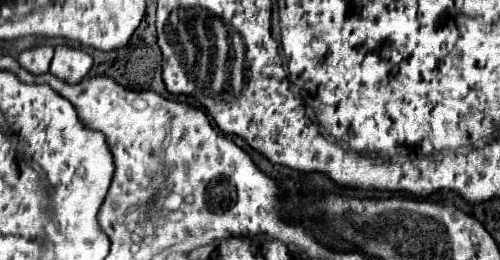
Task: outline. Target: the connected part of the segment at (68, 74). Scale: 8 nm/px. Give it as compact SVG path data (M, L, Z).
M59 45L59 47L55 47L55 57L51 61L49 71L55 77L61 77L65 83L73 85L73 83L81 81L89 73L91 65L93 65L93 59L85 51Z

